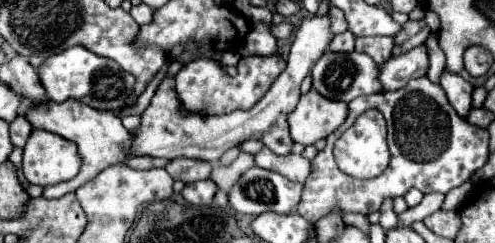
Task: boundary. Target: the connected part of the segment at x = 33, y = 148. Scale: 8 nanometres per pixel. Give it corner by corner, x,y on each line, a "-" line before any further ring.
35,129
23,147
23,175
29,183
47,187
69,181
79,173
77,145
43,129

